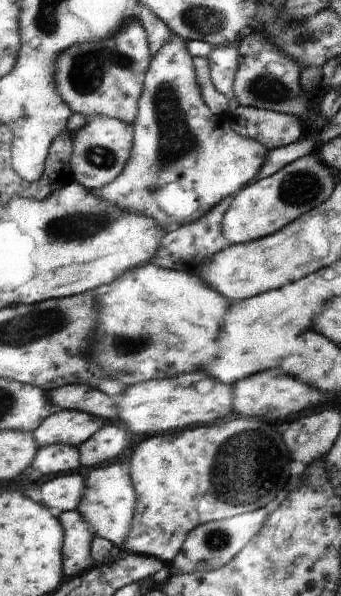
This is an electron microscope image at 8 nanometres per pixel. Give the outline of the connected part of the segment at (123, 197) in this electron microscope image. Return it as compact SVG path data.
M175 34L158 54L151 57L150 68L147 70L143 84L143 94L139 100L139 114L133 124L134 150L131 152L131 158L115 181L100 190L92 191L100 198L104 198L104 202L116 204L122 210L128 210L134 214L146 214L154 218L163 228L170 226L174 220L154 200L156 190L174 182L184 192L192 190L198 198L198 210L192 212L192 220L190 220L194 222L214 209L220 202L232 197L232 194L238 193L244 185L258 178L260 169L266 164L267 154L270 152L267 146L256 142L256 139L244 138L243 135L236 134L236 131L230 128L230 121L224 126L216 122L216 116L206 106L198 88L190 53L187 40Z

